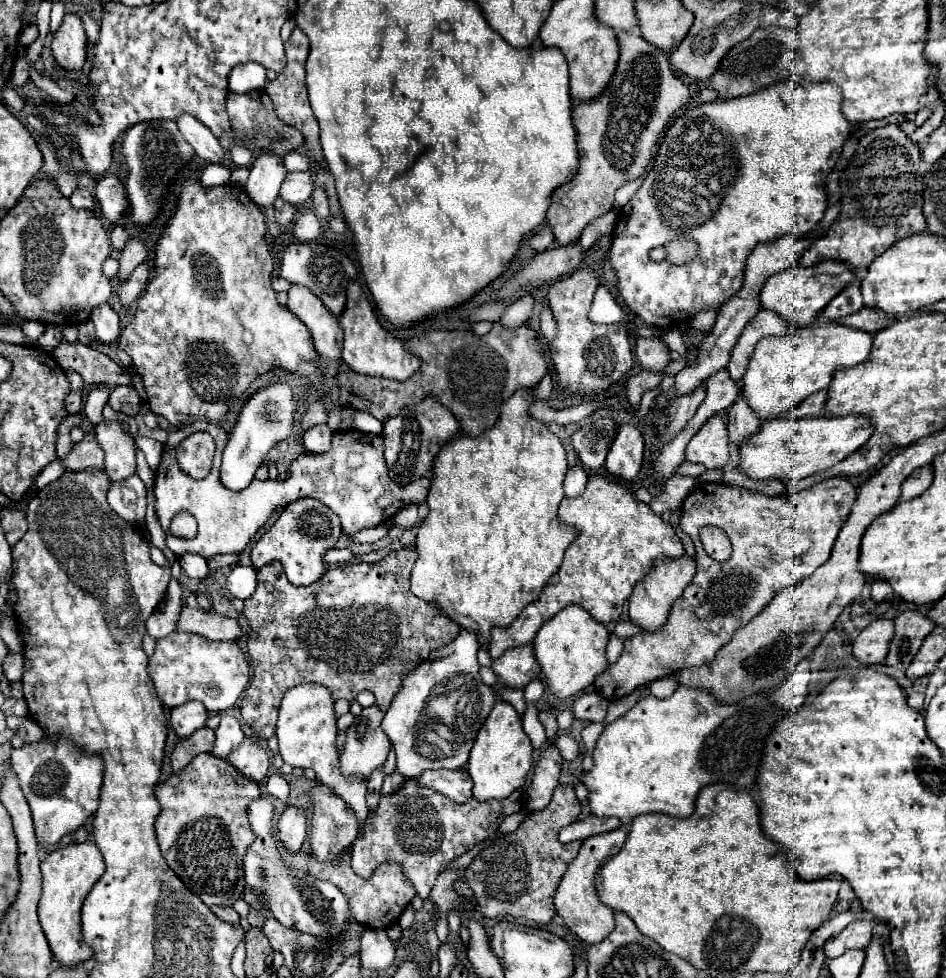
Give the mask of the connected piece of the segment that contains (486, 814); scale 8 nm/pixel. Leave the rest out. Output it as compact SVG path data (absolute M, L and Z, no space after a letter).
M406 780L404 786L392 794L392 796L382 796L378 808L374 814L368 816L368 822L366 822L366 832L364 836L360 836L354 846L352 846L352 868L354 872L368 880L376 866L380 862L396 862L402 866L406 878L414 884L416 892L420 898L428 898L430 896L430 890L434 886L434 880L436 876L446 868L450 866L450 862L458 856L462 856L466 850L470 850L472 846L476 846L478 842L482 842L484 838L488 838L492 832L498 830L498 826L502 824L502 820L514 812L520 812L522 810L522 792L516 790L514 794L510 794L508 798L504 800L488 800L488 802L476 802L476 800L468 800L466 804L456 804L452 802L450 798L442 796L440 792L436 790L430 790L430 788L424 788L424 786L418 786L416 780Z

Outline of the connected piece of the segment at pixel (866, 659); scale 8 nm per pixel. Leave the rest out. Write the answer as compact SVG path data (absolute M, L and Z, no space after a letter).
M874 620L854 640L854 644L852 644L854 652L852 654L864 666L882 664L886 654L888 654L888 646L890 646L892 638L894 638L894 622Z

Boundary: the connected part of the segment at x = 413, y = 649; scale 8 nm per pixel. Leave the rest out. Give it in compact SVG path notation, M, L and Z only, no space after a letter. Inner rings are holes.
M408 546L398 552L390 552L378 564L328 568L320 580L306 588L298 588L288 582L280 562L270 562L258 570L256 592L246 600L242 610L252 630L248 638L248 662L252 668L252 678L242 698L240 714L260 738L270 738L274 734L280 700L286 690L304 682L322 684L332 692L334 700L348 702L354 702L358 692L370 690L376 696L376 704L386 712L392 698L396 696L396 690L400 690L404 672L426 660L432 650L450 644L458 636L458 624L410 592L410 572L416 558L416 546Z

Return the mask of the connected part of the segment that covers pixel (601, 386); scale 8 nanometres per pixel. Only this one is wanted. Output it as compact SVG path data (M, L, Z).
M580 268L570 276L554 282L548 290L550 310L558 324L558 334L550 342L550 356L556 380L562 390L578 396L596 396L608 392L634 368L628 330L622 324L598 326L588 320L588 310L598 284L600 282L594 270Z

